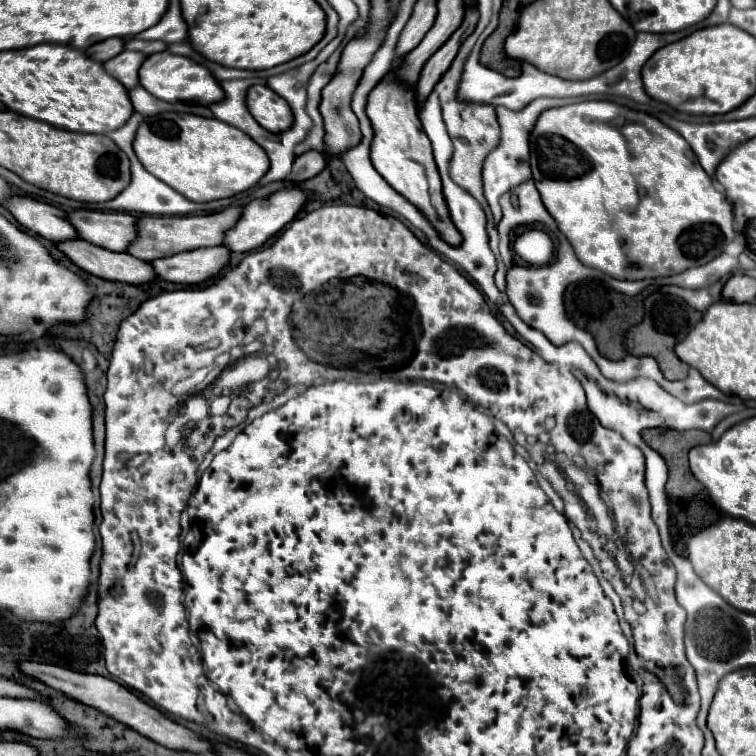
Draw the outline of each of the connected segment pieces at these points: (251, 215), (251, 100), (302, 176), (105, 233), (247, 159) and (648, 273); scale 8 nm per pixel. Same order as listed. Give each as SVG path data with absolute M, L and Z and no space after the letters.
M290 186L262 200L252 200L248 206L242 208L242 214L236 220L236 224L226 230L222 246L226 246L232 252L250 252L260 248L268 238L280 232L296 216L296 212L302 208L304 202L306 202L306 192L300 186Z
M252 86L246 96L246 106L254 120L268 132L284 132L294 124L294 114L288 102L268 86Z
M310 152L310 154L302 154L302 158L296 158L292 164L292 172L290 172L290 182L298 182L302 184L304 180L316 176L322 168L326 166L326 158L322 152Z
M72 210L66 214L66 220L74 226L78 238L112 252L124 252L134 240L136 216L122 212Z
M164 112L144 118L136 132L134 152L150 174L192 202L212 202L244 192L256 186L270 168L266 152L248 134L216 118L194 114Z
M586 100L578 104L568 104L562 108L550 108L544 110L544 114L538 118L532 136L530 136L530 164L532 164L532 176L536 182L536 188L542 196L542 202L546 210L552 214L552 218L558 222L560 232L568 238L568 242L574 246L574 252L578 260L590 268L596 268L612 278L618 280L644 280L644 278L660 278L660 276L672 276L680 274L688 268L708 264L716 256L724 252L724 248L734 240L734 216L732 216L732 206L726 200L724 194L720 194L710 176L702 170L696 154L690 150L690 144L670 126L660 122L658 118L646 114L646 112L636 112L626 106L614 104L614 102L604 102L604 100Z

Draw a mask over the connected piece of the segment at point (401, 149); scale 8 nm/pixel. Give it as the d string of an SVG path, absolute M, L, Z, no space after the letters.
M388 74L372 92L368 98L366 114L374 128L374 140L372 140L372 164L380 172L380 176L404 198L408 198L434 226L434 230L440 234L440 238L450 246L460 246L462 236L456 230L448 206L444 202L442 194L442 182L438 168L434 164L432 146L426 138L426 132L422 130L418 110L416 110L416 96L412 88L400 86L392 74Z

